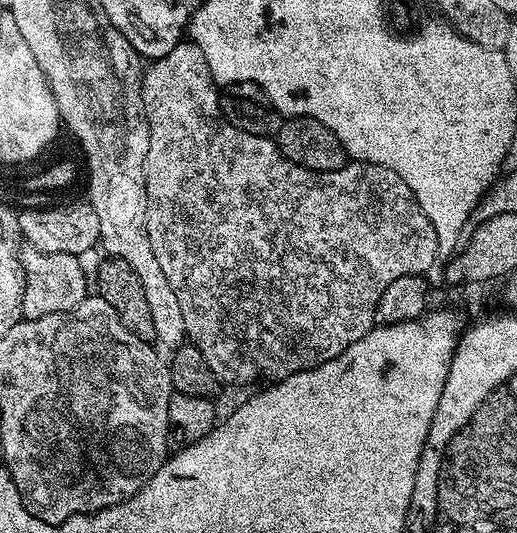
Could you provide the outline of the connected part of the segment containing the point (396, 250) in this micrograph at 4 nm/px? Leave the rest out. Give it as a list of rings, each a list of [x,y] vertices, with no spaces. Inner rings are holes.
[[[191,42],[178,43],[174,46],[174,50],[170,50],[170,54],[151,61],[143,69],[140,89],[144,99],[144,117],[148,120],[148,129],[150,130],[150,150],[144,163],[146,198],[148,199],[148,205],[146,206],[146,234],[150,238],[150,246],[154,250],[154,258],[158,258],[158,266],[162,266],[162,274],[166,274],[166,282],[170,282],[170,287],[174,289],[174,294],[178,297],[178,306],[182,306],[182,315],[186,318],[186,330],[188,331],[187,339],[202,354],[202,358],[206,358],[206,363],[210,366],[210,370],[214,370],[214,374],[219,378],[221,385],[252,384],[255,380],[264,380],[260,382],[285,380],[290,374],[298,374],[302,370],[317,368],[322,362],[330,362],[330,358],[342,354],[342,350],[346,350],[346,346],[358,342],[358,338],[362,338],[374,327],[378,298],[382,298],[382,293],[386,290],[386,286],[390,286],[390,282],[394,282],[394,278],[424,276],[431,270],[436,256],[439,257],[441,255],[440,247],[438,246],[438,234],[434,230],[434,226],[430,226],[430,218],[426,218],[426,214],[422,214],[422,206],[418,206],[410,186],[406,186],[406,182],[402,182],[402,178],[398,178],[398,174],[394,174],[394,170],[390,170],[386,166],[378,166],[377,164],[349,162],[344,167],[333,172],[315,172],[309,168],[302,167],[300,164],[290,162],[290,158],[286,158],[280,153],[280,147],[276,145],[275,139],[266,136],[256,136],[253,132],[243,132],[238,130],[233,124],[229,124],[220,111],[220,92],[216,81],[213,80],[210,74],[210,66],[206,62],[206,54],[202,54],[202,50],[198,50],[196,44]]]

